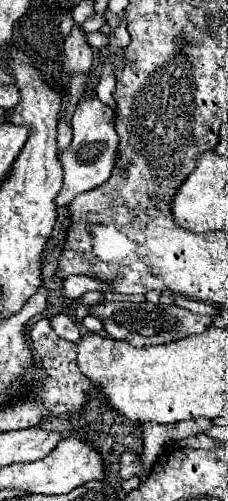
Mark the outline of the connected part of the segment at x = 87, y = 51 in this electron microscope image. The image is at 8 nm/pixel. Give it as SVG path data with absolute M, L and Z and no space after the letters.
M73 25L69 37L65 39L65 71L67 73L83 73L89 71L93 63L93 49L85 39L85 31L79 25Z

